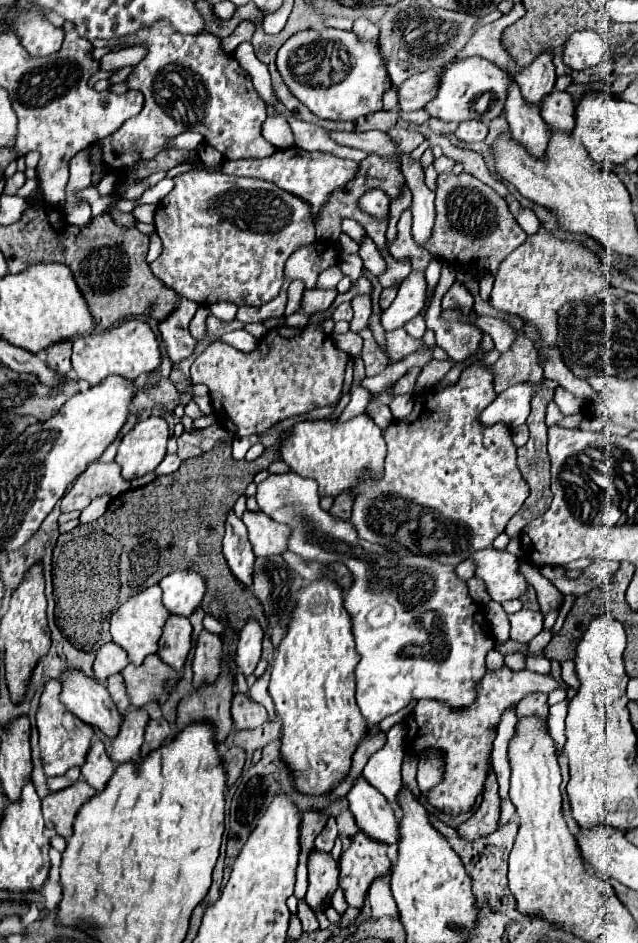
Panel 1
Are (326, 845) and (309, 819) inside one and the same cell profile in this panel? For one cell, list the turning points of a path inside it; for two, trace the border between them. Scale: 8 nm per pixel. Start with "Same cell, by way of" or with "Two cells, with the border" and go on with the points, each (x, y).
Two cells, with the border (314, 851), (315, 838), (317, 838), (317, 836), (321, 833), (321, 830), (323, 830), (323, 828), (325, 827), (328, 818)

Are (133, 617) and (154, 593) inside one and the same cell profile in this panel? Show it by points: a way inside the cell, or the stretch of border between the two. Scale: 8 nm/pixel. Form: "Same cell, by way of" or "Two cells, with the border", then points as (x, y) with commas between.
Same cell, by way of (135, 621)

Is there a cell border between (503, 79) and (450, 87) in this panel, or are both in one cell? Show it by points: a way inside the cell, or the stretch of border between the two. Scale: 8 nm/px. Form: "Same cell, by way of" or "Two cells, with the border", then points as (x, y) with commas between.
Same cell, by way of (479, 83), (459, 78)

